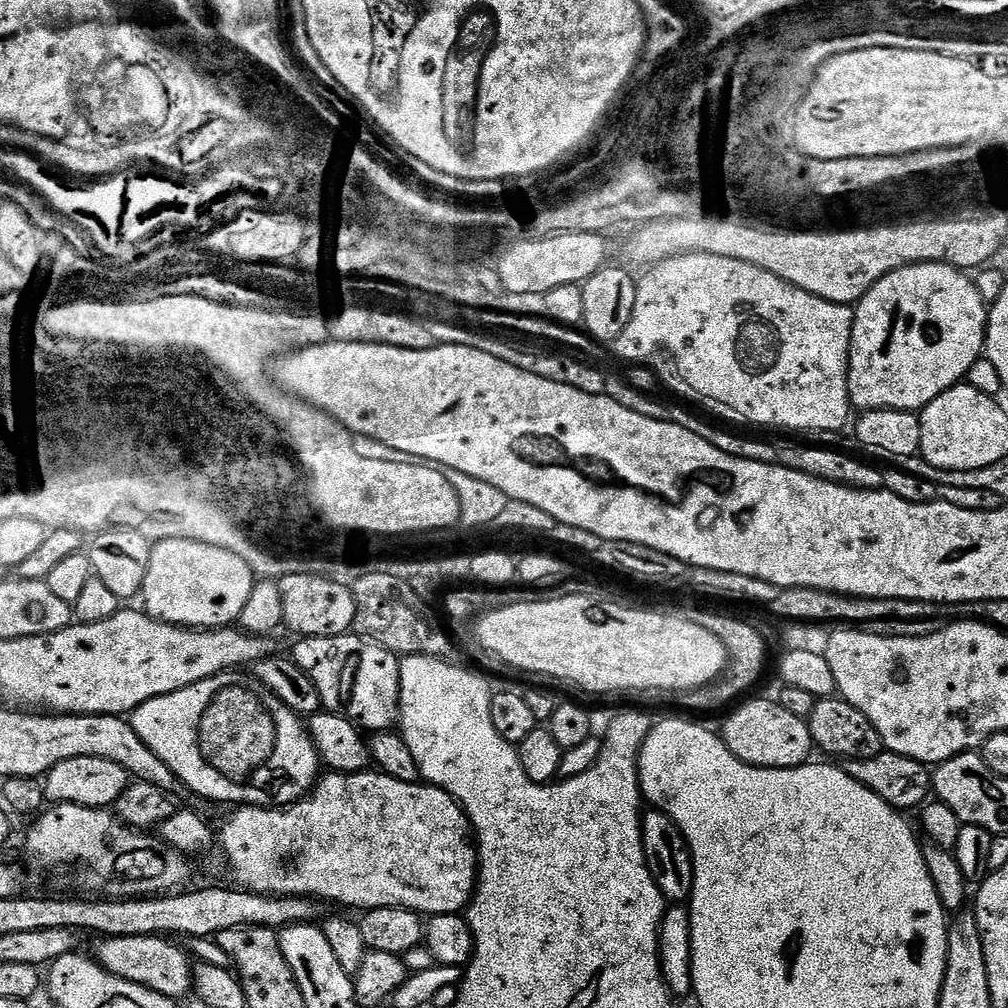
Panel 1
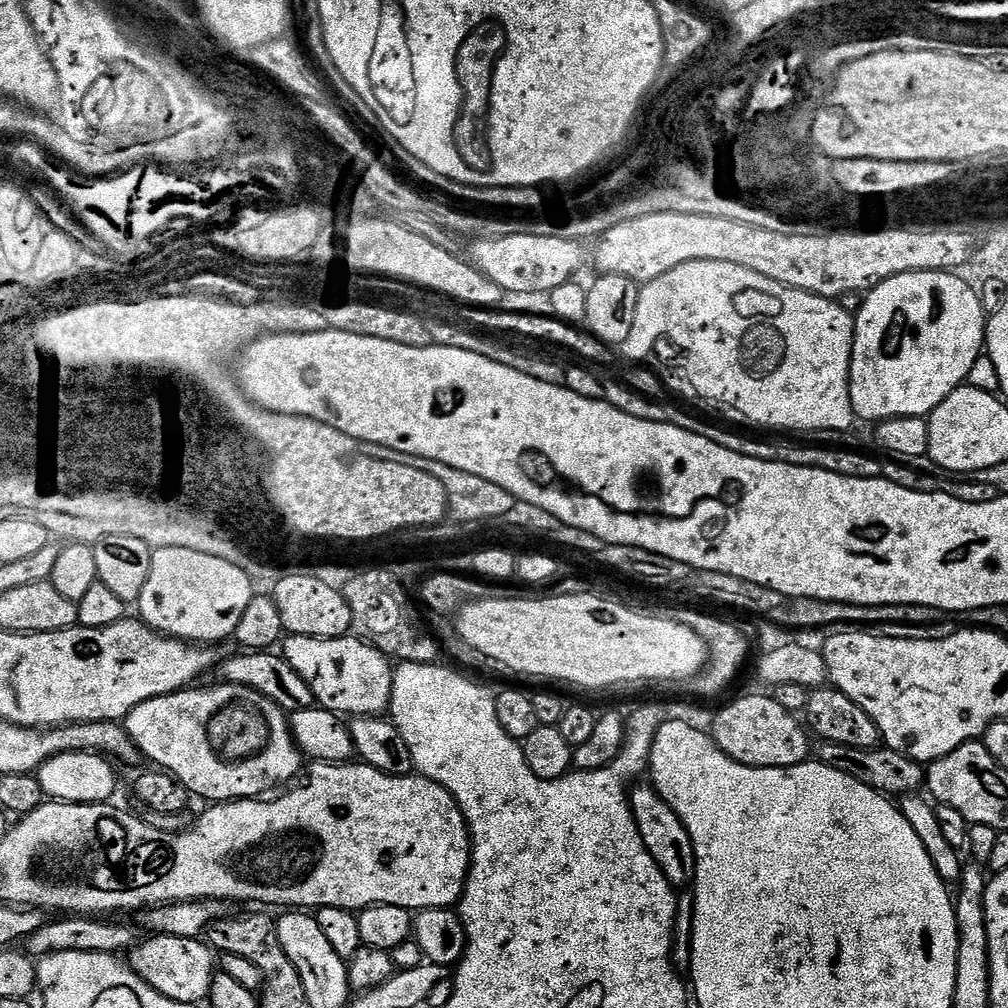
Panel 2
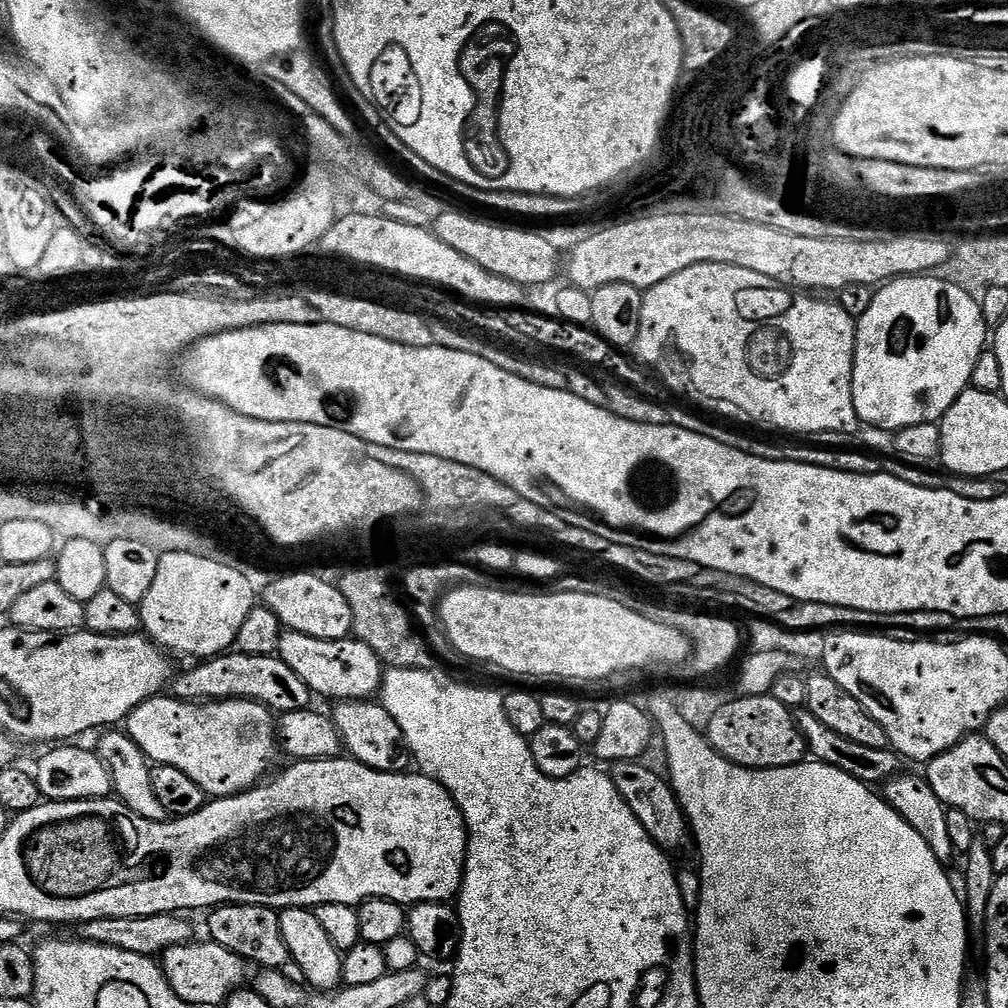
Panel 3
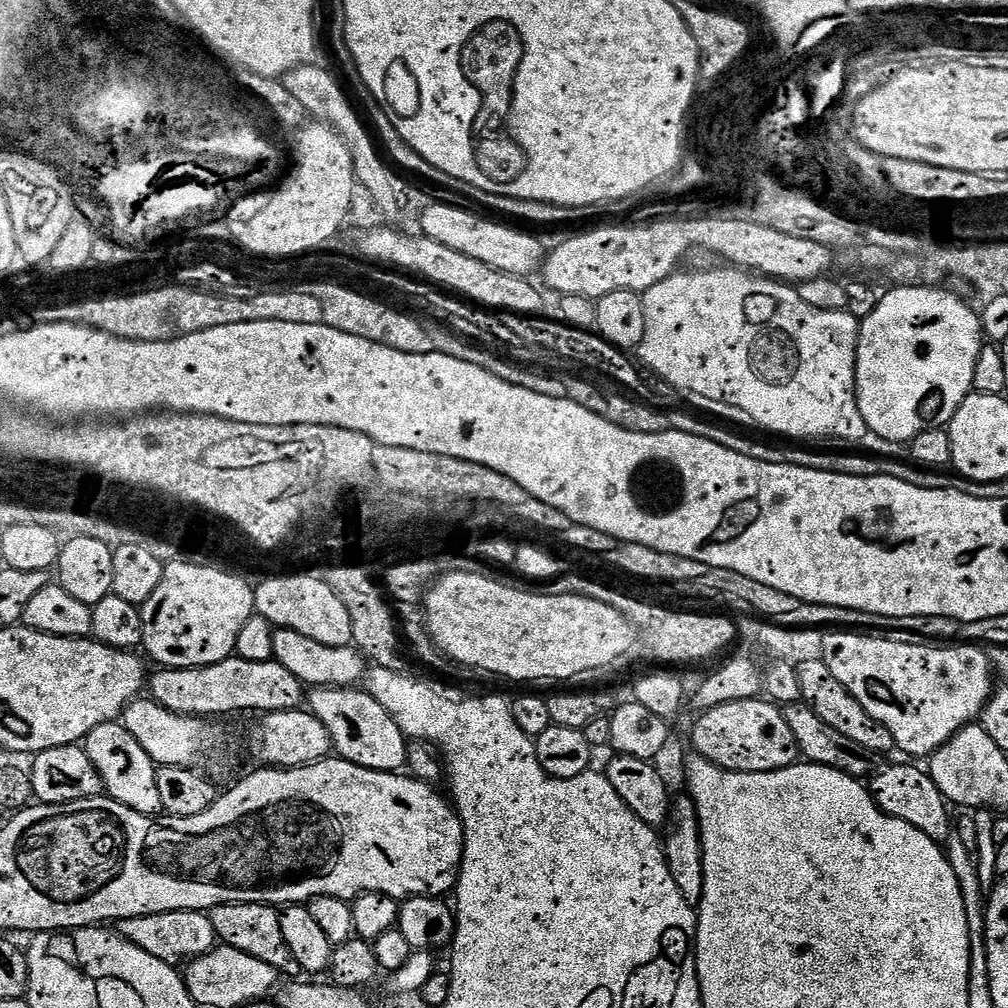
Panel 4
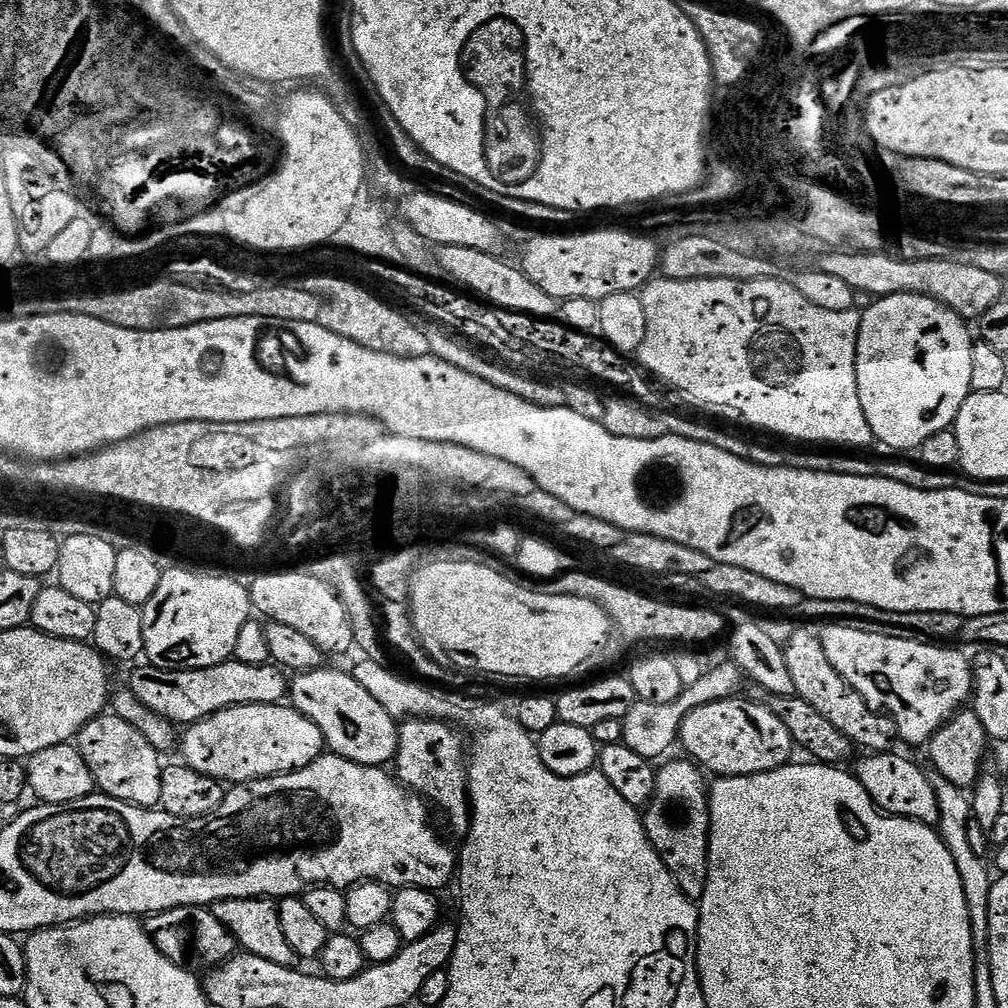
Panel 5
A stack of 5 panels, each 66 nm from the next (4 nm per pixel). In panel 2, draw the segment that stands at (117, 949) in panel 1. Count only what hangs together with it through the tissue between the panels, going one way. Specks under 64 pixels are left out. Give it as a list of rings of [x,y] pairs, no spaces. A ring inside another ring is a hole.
[[[152,934],[141,939],[140,943],[131,949],[131,956],[130,967],[150,987],[158,990],[158,994],[186,1006],[200,1004],[203,1000],[205,1003],[211,997],[212,979],[218,975],[218,956],[203,939]]]

